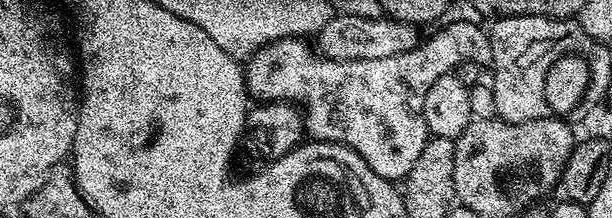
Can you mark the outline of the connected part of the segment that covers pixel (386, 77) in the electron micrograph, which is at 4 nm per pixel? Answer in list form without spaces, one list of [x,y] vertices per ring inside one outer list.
[[[453,21],[444,23],[433,36],[427,40],[424,39],[416,48],[409,50],[405,54],[397,54],[389,58],[369,58],[368,60],[331,60],[329,57],[320,54],[314,47],[311,48],[306,39],[288,38],[285,40],[274,40],[271,44],[259,49],[246,61],[245,64],[245,83],[248,93],[252,97],[255,96],[259,100],[292,100],[295,104],[303,107],[303,112],[307,117],[304,118],[303,124],[307,127],[308,137],[311,140],[324,140],[330,144],[343,144],[347,148],[354,150],[362,160],[372,168],[381,178],[392,182],[402,182],[406,180],[409,170],[413,170],[413,166],[417,162],[417,157],[421,155],[425,141],[428,139],[429,133],[427,124],[423,120],[423,103],[425,102],[425,94],[429,94],[429,86],[433,86],[433,82],[437,82],[437,78],[441,78],[444,74],[454,73],[455,68],[461,66],[462,63],[475,63],[480,66],[490,65],[491,62],[491,37],[488,29],[482,23],[474,24],[467,21]]]

